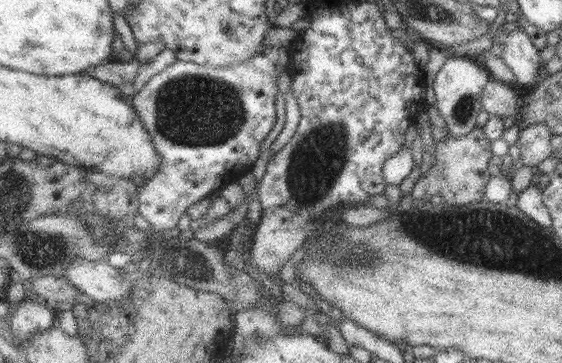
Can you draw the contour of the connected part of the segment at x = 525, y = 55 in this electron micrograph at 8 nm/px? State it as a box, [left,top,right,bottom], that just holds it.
[501,29,543,88]

